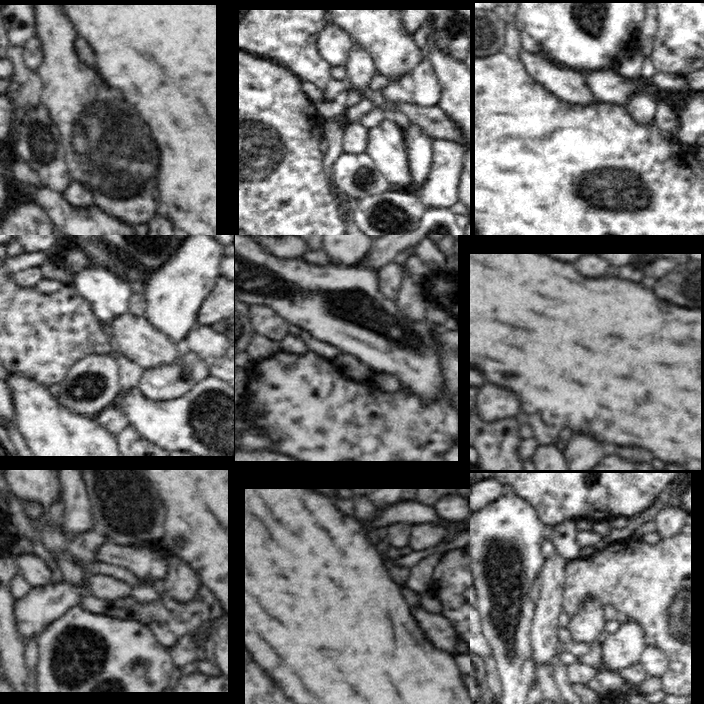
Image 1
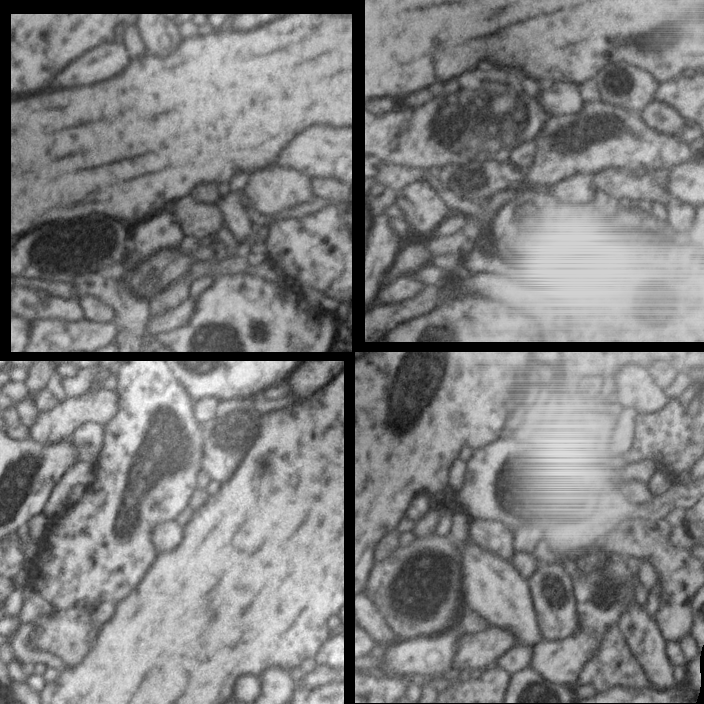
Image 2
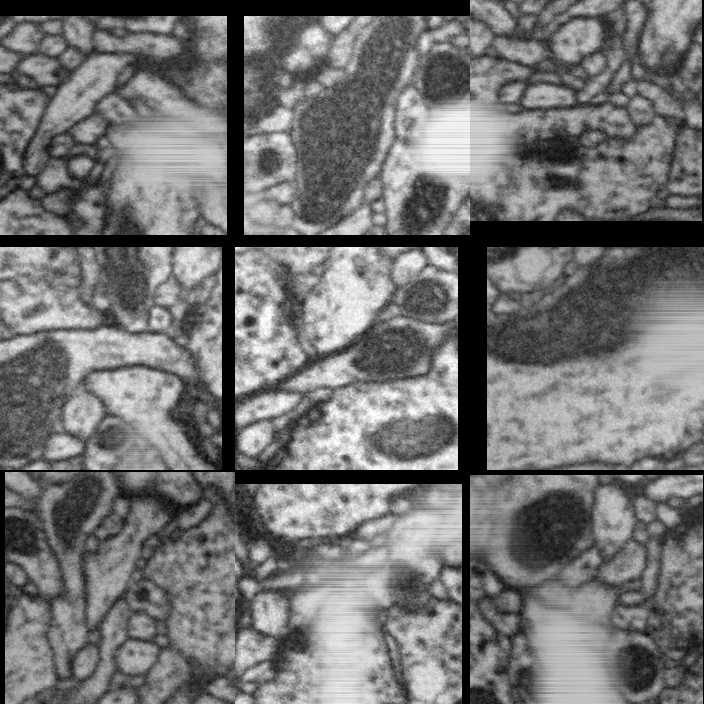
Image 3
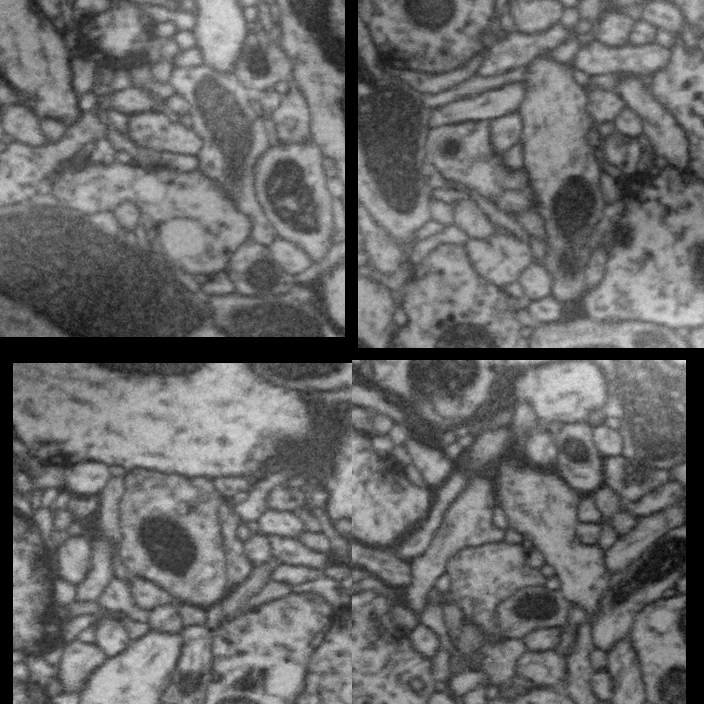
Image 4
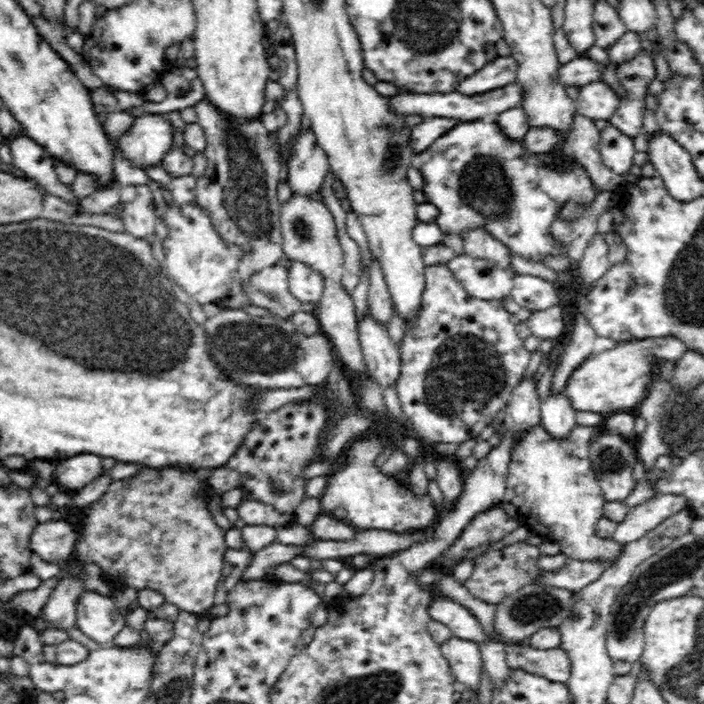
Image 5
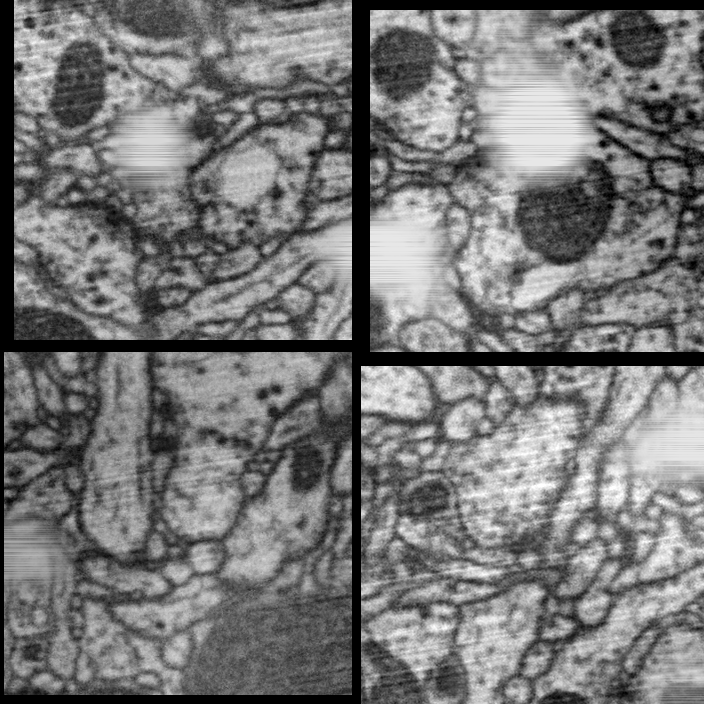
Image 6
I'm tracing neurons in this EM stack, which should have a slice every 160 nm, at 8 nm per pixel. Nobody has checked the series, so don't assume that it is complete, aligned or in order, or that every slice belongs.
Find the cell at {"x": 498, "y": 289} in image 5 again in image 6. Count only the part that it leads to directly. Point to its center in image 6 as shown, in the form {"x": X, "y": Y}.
{"x": 687, "y": 291}

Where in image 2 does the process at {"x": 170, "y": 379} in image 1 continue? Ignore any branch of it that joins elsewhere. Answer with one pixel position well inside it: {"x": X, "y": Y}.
{"x": 552, "y": 596}

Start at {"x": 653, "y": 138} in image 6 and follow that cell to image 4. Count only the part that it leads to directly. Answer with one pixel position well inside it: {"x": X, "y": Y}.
{"x": 516, "y": 50}

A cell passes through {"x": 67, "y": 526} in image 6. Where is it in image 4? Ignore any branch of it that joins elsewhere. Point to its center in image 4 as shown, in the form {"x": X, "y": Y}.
{"x": 233, "y": 137}

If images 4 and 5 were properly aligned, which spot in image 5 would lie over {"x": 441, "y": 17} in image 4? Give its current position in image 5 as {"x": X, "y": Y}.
{"x": 435, "y": 22}

